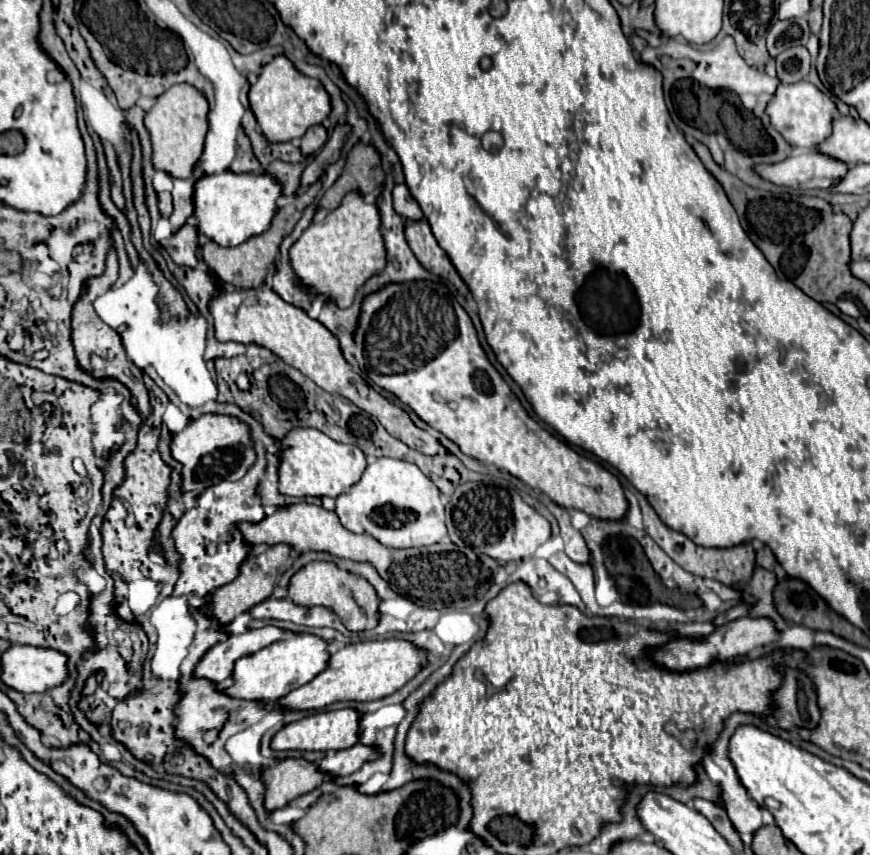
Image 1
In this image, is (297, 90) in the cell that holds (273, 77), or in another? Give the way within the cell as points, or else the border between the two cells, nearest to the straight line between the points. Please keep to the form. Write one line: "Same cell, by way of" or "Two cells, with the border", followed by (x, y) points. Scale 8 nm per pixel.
Same cell, by way of (286, 79)

